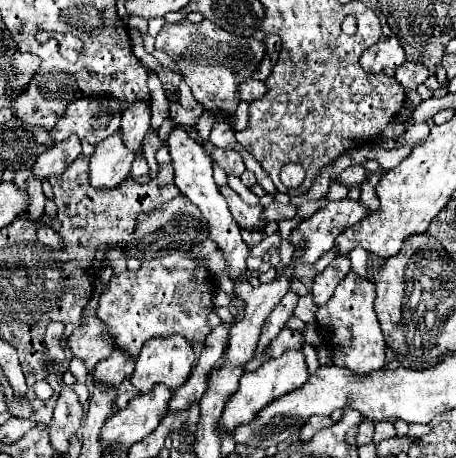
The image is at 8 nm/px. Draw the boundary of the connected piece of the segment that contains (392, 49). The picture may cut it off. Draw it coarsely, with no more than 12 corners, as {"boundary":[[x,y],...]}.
{"boundary":[[385,28],[359,62],[367,72],[397,70],[407,62],[397,36]]}

